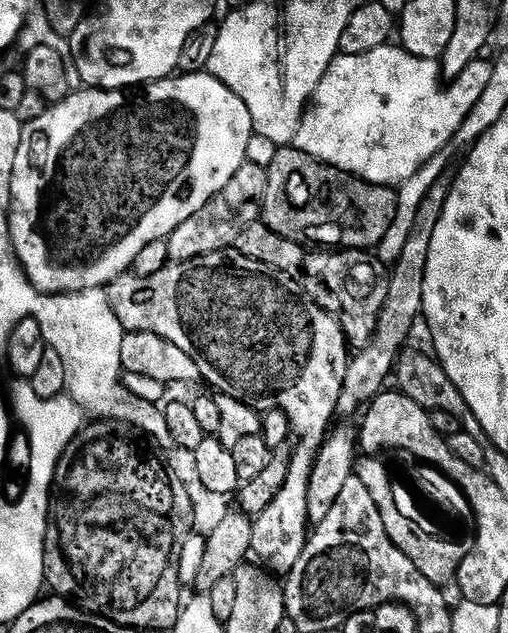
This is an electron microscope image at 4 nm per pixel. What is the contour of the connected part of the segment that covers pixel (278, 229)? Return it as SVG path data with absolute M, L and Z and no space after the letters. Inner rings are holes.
M281 147L274 153L277 154L274 155L273 162L268 162L265 171L265 191L259 201L259 217L266 227L292 241L308 243L310 246L321 245L313 247L369 251L379 245L391 227L392 217L396 213L397 194L390 186L361 181L349 173L324 165L322 161L317 161L296 147Z

